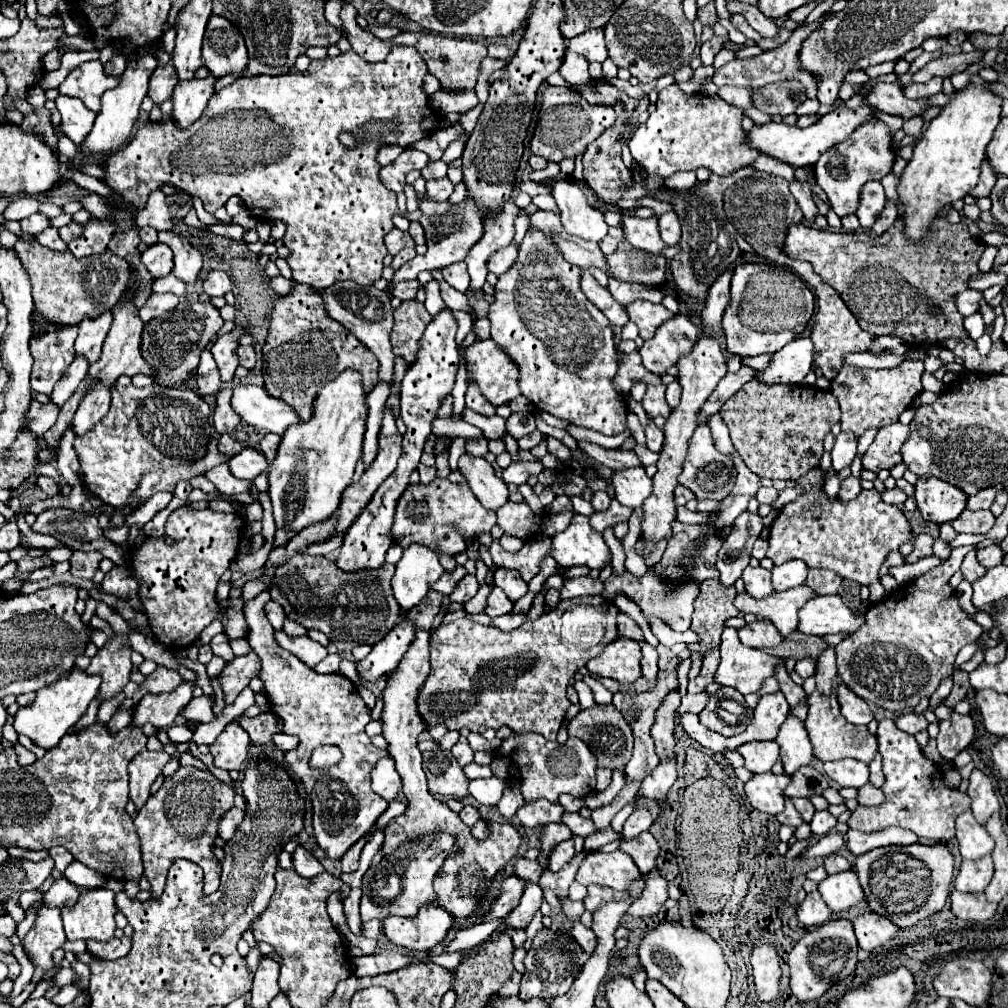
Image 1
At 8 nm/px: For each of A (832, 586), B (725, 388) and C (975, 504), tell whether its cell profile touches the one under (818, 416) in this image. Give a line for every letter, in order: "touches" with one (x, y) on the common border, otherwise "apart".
A: apart
B: touches (734, 393)
C: apart

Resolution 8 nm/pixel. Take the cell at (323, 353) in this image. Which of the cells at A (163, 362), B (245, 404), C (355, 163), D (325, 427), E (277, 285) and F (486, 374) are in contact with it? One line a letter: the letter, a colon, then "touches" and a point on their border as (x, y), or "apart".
A: apart
B: touches (284, 402)
C: touches (309, 285)
D: touches (332, 381)
E: touches (290, 291)
F: apart

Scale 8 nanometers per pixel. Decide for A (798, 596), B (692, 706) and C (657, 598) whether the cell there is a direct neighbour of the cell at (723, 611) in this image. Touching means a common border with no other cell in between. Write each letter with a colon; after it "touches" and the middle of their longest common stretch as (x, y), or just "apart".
A: touches (734, 603)
B: touches (695, 693)
C: touches (693, 605)

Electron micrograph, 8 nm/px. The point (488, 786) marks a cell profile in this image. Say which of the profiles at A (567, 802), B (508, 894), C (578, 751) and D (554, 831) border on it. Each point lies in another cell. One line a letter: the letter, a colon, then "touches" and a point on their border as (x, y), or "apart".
A: apart
B: apart
C: touches (500, 778)
D: apart

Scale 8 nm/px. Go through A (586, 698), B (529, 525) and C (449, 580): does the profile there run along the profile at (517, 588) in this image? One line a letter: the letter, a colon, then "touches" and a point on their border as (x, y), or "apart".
A: apart
B: apart
C: apart

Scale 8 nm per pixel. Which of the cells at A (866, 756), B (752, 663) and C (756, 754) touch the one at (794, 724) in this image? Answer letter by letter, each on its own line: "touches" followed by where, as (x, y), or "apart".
A: touches (809, 738)
B: apart
C: touches (779, 748)

